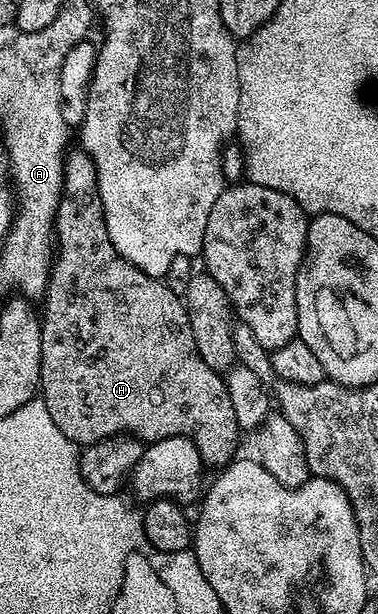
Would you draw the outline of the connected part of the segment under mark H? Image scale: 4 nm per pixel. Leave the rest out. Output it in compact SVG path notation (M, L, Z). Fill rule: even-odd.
M83 150L76 151L70 151L65 157L63 190L61 191L61 201L57 207L53 269L49 272L49 285L45 287L43 297L45 312L43 308L43 315L40 317L40 399L44 400L51 418L55 418L55 426L59 426L59 430L63 430L63 434L67 434L67 438L78 446L94 444L112 436L136 436L142 442L152 442L163 438L171 438L172 436L188 436L189 439L195 442L202 461L206 465L217 464L216 466L224 466L238 455L237 435L239 435L235 409L231 407L231 394L227 394L224 375L211 370L211 366L207 366L207 362L203 362L203 358L199 358L199 346L195 346L195 334L191 334L191 322L185 309L184 299L180 295L173 293L164 279L143 274L143 270L139 270L131 262L122 260L120 254L115 250L115 246L107 234L105 211L101 205L99 190L97 189L95 162Z

